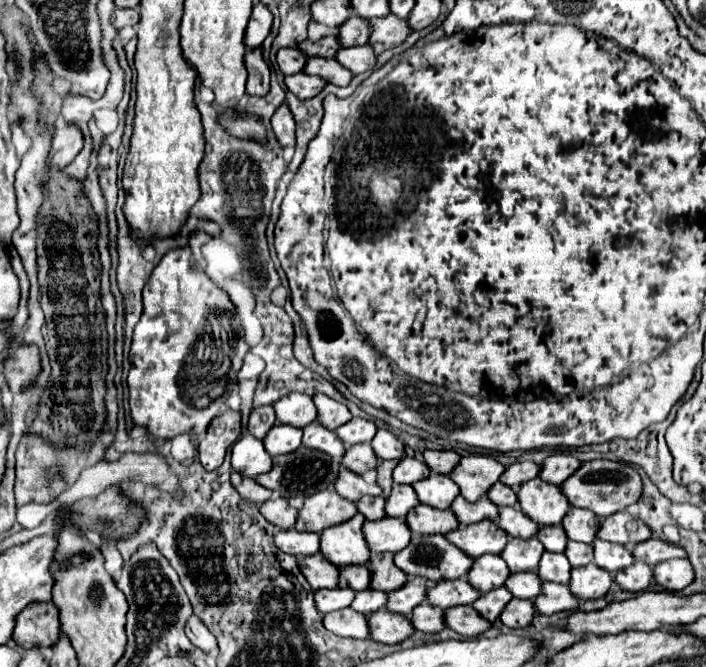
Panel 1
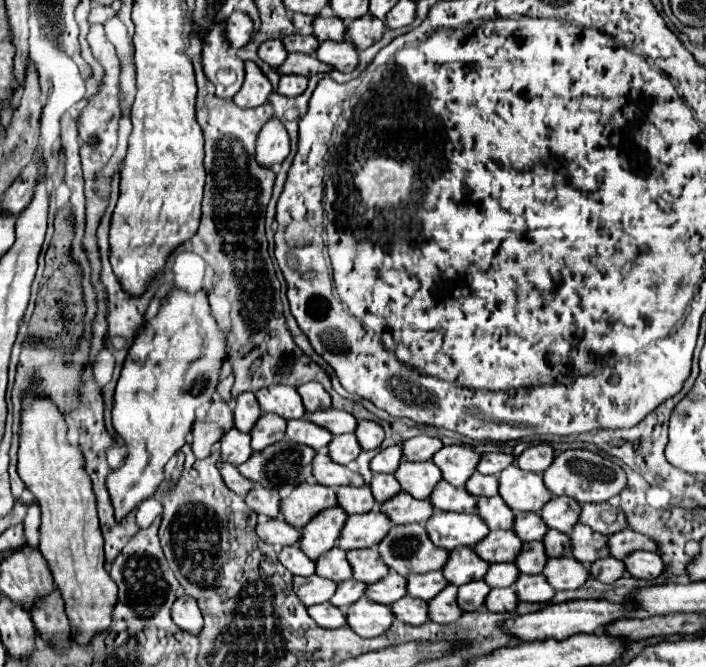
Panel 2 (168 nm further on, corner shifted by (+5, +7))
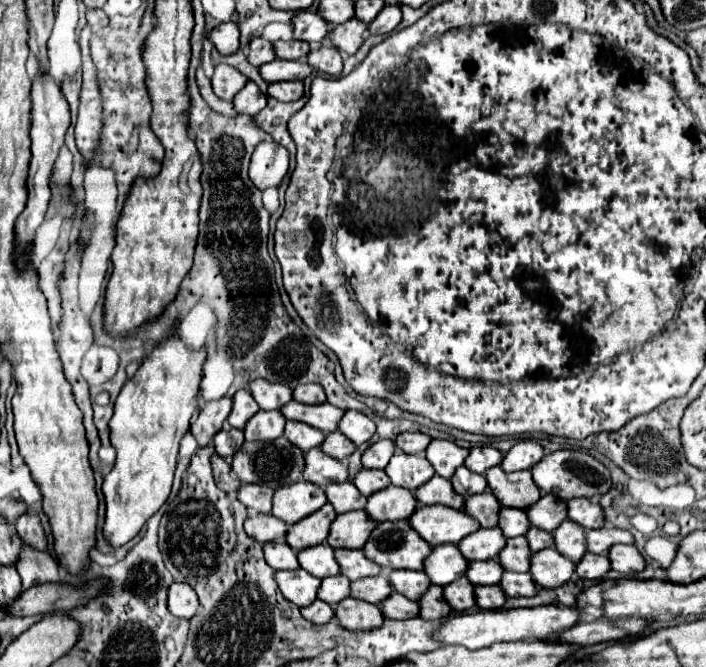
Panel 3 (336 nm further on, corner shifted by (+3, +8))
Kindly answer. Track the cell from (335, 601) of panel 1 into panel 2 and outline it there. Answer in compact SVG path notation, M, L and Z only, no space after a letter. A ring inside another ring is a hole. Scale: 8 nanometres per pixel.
M294 575L292 589L298 595L298 599L302 601L302 605L310 607L310 605L328 601L332 597L332 593L336 591L336 583L330 579L322 579L318 575L310 575L310 577Z

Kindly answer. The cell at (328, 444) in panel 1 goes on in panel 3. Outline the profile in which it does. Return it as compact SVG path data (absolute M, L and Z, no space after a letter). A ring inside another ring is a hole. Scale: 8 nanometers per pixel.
M286 422L286 430L284 436L288 440L292 440L292 444L296 444L298 448L304 448L304 452L308 452L310 448L322 446L326 434L320 432L318 428L312 428L308 424L300 424L300 422Z

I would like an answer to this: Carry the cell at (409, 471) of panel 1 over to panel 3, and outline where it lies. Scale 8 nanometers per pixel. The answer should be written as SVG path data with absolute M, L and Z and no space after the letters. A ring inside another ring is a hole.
M378 440L372 444L364 454L362 454L362 464L364 468L386 468L388 460L394 456L396 444L392 440Z

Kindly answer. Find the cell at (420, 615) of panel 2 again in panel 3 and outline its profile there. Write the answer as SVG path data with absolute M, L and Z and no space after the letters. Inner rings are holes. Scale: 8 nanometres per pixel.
M394 592L384 602L382 612L386 618L392 618L392 620L408 620L408 618L420 616L420 604L408 600L406 596L400 596L398 592Z

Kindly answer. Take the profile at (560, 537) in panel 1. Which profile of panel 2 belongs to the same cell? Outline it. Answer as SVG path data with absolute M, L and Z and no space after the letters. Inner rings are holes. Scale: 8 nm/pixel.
M516 513L514 515L514 533L526 543L526 541L542 541L548 527L540 519L538 513Z

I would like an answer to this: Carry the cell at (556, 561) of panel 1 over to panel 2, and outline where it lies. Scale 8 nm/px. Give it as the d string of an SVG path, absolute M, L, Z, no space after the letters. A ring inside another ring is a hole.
M530 541L530 543L524 543L514 565L520 569L520 573L526 573L526 575L536 575L536 573L542 573L544 565L546 565L546 553L544 553L544 545L540 541Z

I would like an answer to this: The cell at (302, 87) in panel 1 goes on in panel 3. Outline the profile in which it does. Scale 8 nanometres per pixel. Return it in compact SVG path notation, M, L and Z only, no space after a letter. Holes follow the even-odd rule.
M274 82L268 88L268 96L282 100L282 102L292 102L302 98L304 94L304 84L302 82Z

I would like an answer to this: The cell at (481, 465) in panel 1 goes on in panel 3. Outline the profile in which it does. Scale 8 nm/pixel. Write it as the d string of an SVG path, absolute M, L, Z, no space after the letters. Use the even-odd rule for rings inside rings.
M432 440L432 444L426 448L426 458L434 466L434 470L444 478L452 478L454 472L464 464L466 456L466 448L460 448L448 440Z

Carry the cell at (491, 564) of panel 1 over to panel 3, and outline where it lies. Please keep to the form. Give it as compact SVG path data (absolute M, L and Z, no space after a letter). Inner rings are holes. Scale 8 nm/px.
M440 544L440 548L434 548L428 560L424 562L424 572L428 572L432 584L448 586L452 580L466 574L468 564L470 562L462 556L458 546Z

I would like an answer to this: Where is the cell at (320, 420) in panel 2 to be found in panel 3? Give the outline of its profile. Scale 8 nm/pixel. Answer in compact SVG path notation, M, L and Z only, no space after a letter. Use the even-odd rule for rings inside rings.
M296 400L288 402L282 410L286 420L296 420L296 422L304 422L308 426L314 426L318 430L322 430L324 434L328 432L336 432L338 430L338 422L344 416L342 408L336 408L328 402L318 404L318 406L308 406L308 404L300 404Z

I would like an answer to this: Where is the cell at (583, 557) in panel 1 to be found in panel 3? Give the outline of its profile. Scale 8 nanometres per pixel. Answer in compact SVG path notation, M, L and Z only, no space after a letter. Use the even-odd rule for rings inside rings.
M536 526L530 528L530 532L528 532L526 538L528 538L528 542L530 542L532 552L540 552L540 550L544 550L544 548L552 548L552 546L554 546L552 534L548 534L548 532L544 532L542 528L536 528Z

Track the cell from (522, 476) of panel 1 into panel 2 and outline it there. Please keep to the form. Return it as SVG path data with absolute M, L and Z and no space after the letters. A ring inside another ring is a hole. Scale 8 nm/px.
M484 453L478 461L478 473L482 475L498 475L502 469L514 463L514 455L508 453Z

